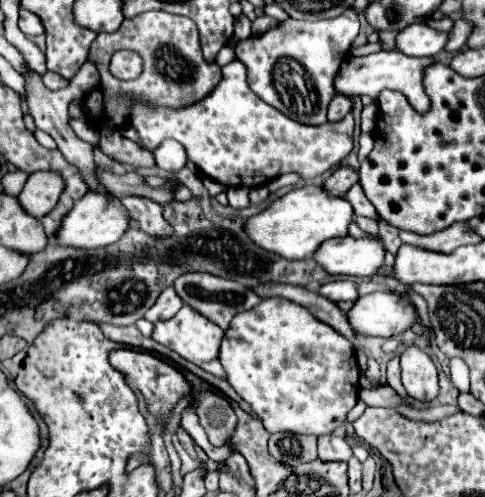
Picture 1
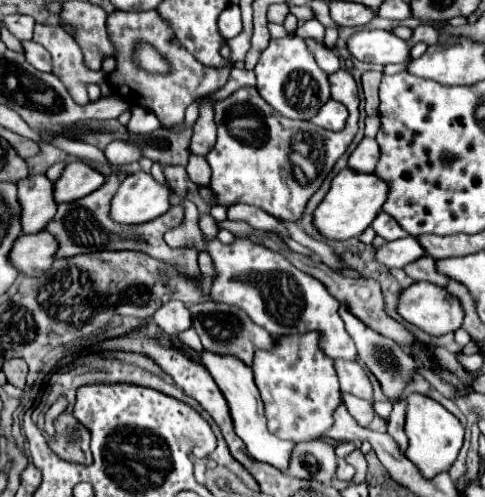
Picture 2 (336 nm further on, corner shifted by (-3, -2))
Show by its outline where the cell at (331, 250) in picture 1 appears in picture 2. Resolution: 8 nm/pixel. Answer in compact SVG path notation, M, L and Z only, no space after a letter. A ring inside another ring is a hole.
M414 236L402 238L402 240L392 240L386 242L384 246L376 248L374 258L378 264L386 266L386 268L404 268L406 264L410 264L412 260L420 258L424 254L422 246L416 242Z

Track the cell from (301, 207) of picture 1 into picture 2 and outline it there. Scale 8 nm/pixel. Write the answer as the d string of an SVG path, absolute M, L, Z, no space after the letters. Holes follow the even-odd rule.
M350 168L338 172L324 200L314 210L314 228L330 240L348 240L360 236L376 218L386 200L386 184L374 174L360 174Z

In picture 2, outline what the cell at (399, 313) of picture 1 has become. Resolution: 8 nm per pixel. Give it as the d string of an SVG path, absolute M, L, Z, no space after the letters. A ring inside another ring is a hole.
M416 282L404 288L398 294L396 312L404 322L410 322L432 336L456 332L464 318L460 302L430 282Z

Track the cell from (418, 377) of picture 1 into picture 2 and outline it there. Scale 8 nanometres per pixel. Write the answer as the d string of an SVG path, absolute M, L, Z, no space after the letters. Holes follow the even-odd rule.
M412 392L408 394L408 410L406 410L406 436L410 440L410 446L406 448L406 456L420 468L422 474L426 474L428 478L434 478L440 472L446 472L452 462L458 456L458 450L462 448L462 440L464 440L464 428L460 424L460 420L450 414L442 404L438 404L436 400Z

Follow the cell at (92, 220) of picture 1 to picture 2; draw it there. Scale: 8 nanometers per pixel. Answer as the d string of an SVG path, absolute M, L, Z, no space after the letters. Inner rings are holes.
M146 172L130 174L122 180L116 196L110 202L110 218L118 224L144 224L144 222L150 222L152 218L158 218L160 214L164 214L170 208L168 196L170 196L170 188L158 184L150 174L146 174Z

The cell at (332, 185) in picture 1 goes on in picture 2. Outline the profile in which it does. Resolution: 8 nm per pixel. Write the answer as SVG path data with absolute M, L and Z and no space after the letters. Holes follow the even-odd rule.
M364 138L356 150L350 154L348 158L348 166L356 172L366 172L366 174L372 174L374 172L374 166L380 158L380 150L376 146L376 140L374 138Z

